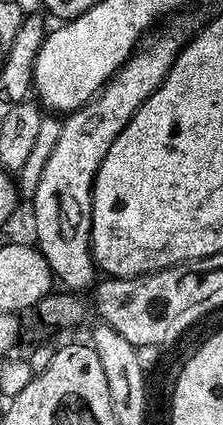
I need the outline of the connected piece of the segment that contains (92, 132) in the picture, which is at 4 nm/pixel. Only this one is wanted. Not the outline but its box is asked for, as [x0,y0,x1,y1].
[29,17,197,292]

